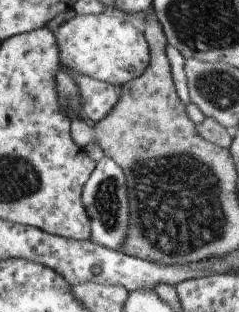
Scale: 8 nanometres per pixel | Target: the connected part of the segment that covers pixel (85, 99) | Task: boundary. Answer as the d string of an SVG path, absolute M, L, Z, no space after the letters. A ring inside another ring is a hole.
M63 68L70 79L76 81L76 87L80 89L80 105L82 114L94 122L100 122L112 111L114 103L118 101L118 89L112 84L91 79L90 75L82 75L70 69Z

